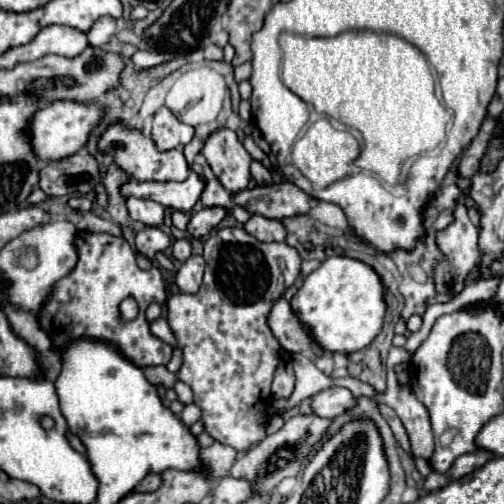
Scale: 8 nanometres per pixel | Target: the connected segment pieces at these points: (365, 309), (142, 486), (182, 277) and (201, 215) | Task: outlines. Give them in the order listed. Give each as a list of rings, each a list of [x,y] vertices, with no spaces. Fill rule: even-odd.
[[[346,256],[324,260],[322,266],[304,280],[290,304],[324,350],[342,354],[352,354],[366,348],[380,334],[386,314],[384,284],[376,270]]]
[[[148,474],[134,490],[138,490],[138,492],[154,492],[154,490],[160,488],[160,484],[162,484],[162,476],[160,474]]]
[[[190,256],[186,262],[182,262],[180,270],[176,272],[176,286],[180,288],[180,292],[186,292],[186,294],[198,292],[202,284],[204,266],[206,262],[202,256]]]
[[[210,206],[210,208],[200,208],[198,212],[192,214],[192,220],[188,224],[188,234],[190,236],[204,236],[208,234],[212,228],[216,228],[226,216],[230,214],[230,210],[226,208],[218,208],[218,206]]]

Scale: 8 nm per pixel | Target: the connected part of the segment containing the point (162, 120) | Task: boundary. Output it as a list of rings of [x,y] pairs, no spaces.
[[[166,106],[160,108],[152,120],[152,138],[158,146],[158,150],[170,150],[180,144],[190,142],[194,136],[194,130],[186,124],[182,124],[172,110]]]

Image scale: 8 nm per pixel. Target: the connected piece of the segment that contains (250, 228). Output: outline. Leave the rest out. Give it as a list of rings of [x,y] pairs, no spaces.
[[[252,214],[252,218],[244,224],[244,230],[256,236],[260,242],[284,242],[286,228],[280,220],[264,218],[260,214]]]

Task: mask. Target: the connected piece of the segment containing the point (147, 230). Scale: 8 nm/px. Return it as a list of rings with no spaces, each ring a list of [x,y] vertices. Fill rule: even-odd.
[[[144,226],[136,234],[136,252],[150,260],[154,258],[156,252],[166,250],[168,246],[170,246],[170,238],[158,226]]]

